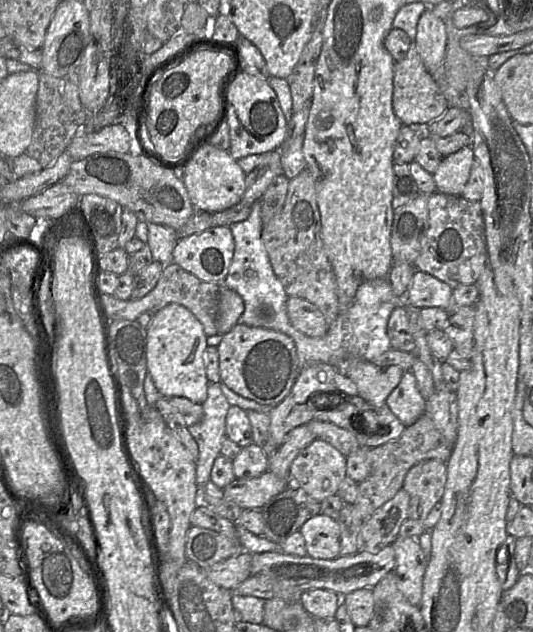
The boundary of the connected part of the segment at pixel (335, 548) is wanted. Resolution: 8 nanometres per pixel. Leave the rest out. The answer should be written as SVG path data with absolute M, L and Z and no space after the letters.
M319 513L299 529L307 555L316 559L334 559L340 555L340 528L336 520Z

